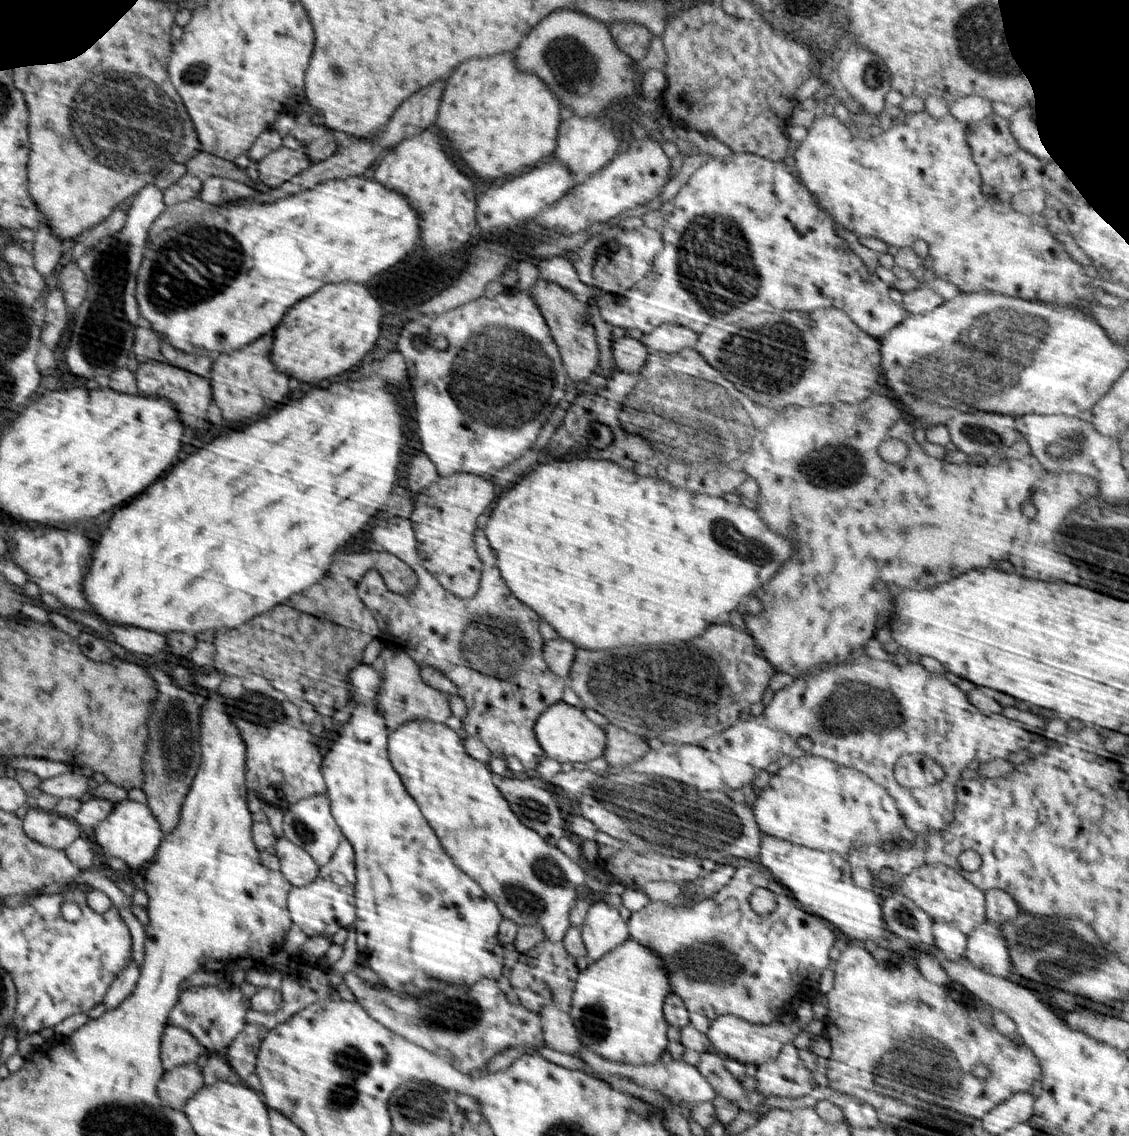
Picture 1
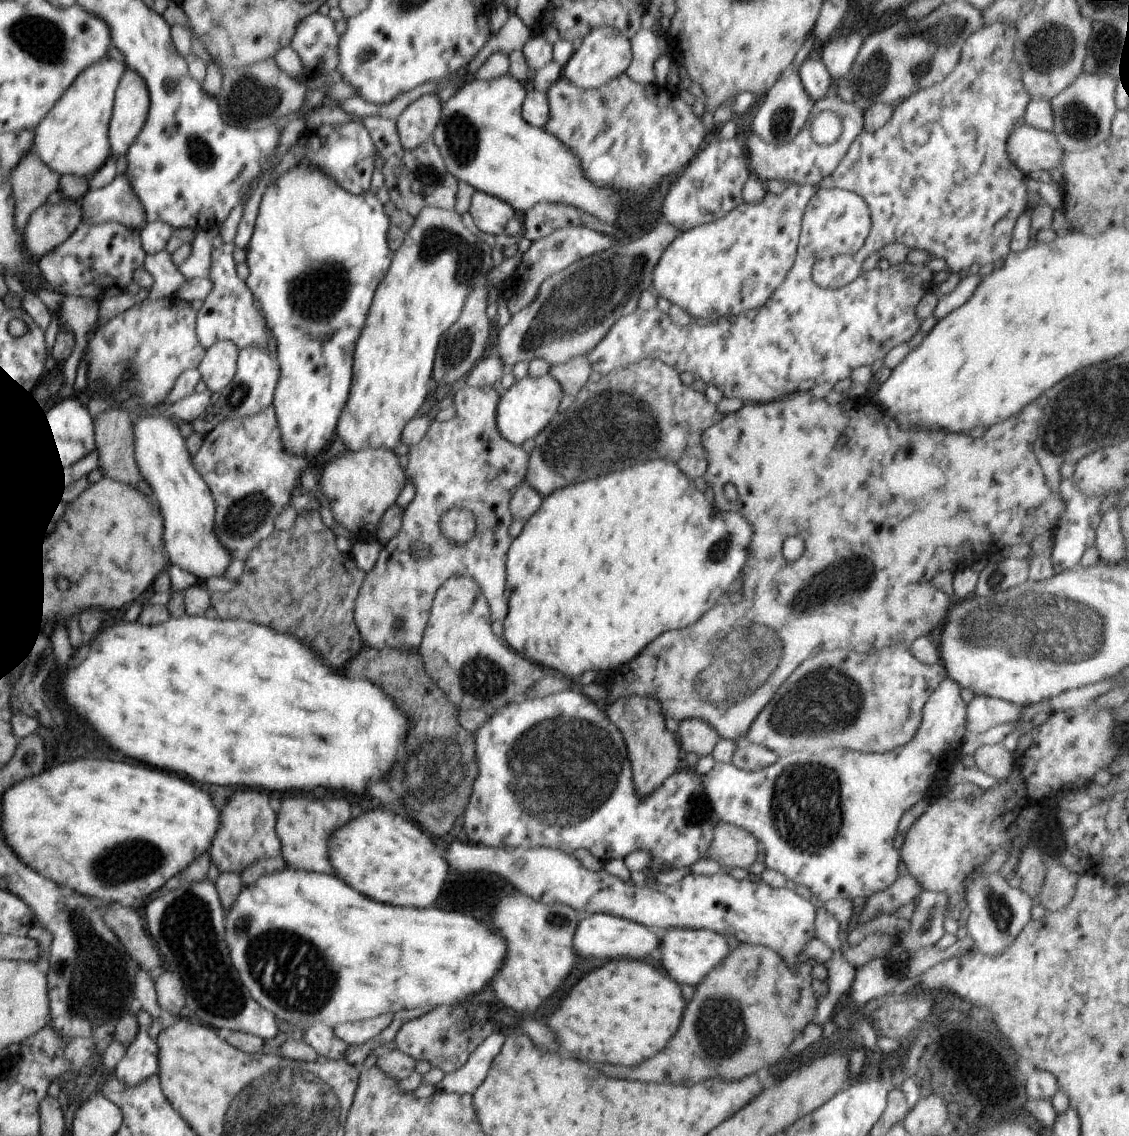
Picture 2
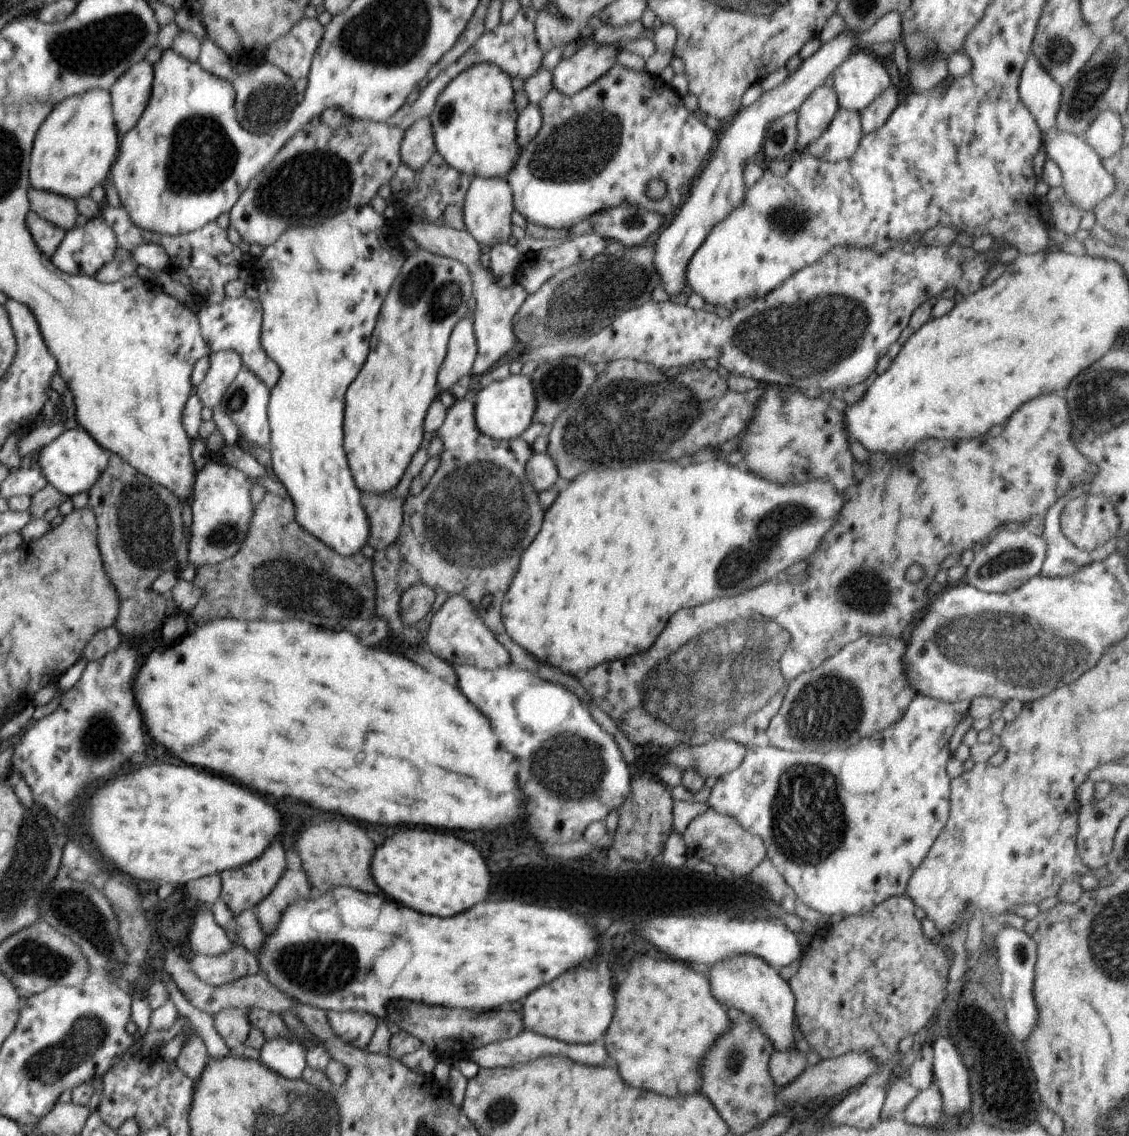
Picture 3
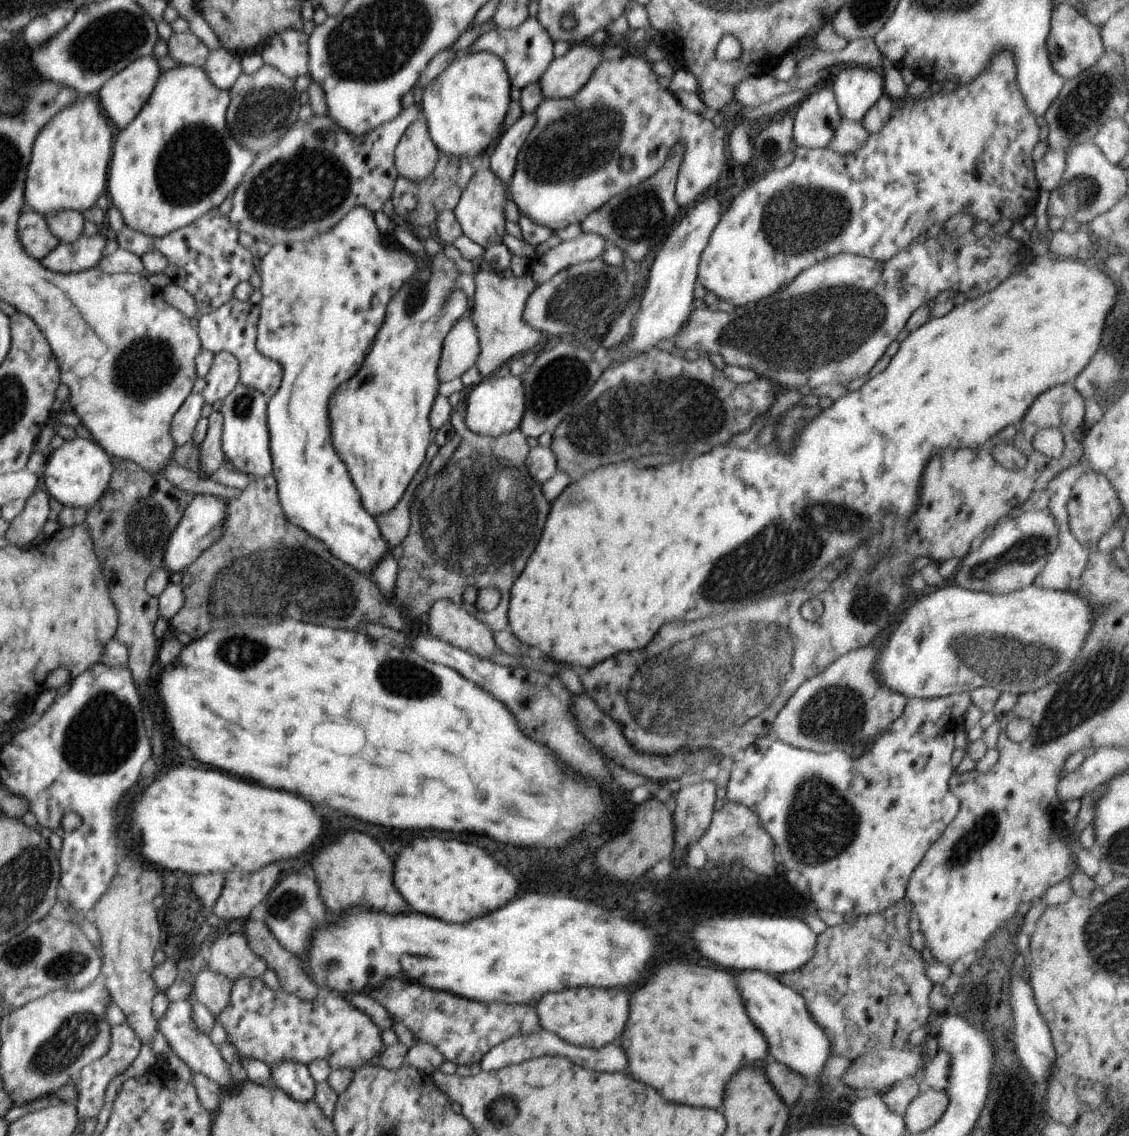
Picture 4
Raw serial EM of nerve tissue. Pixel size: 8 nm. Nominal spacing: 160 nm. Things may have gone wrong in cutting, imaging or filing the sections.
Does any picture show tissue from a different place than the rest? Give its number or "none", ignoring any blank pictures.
none

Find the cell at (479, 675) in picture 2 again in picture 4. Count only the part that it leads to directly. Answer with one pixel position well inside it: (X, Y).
(456, 626)

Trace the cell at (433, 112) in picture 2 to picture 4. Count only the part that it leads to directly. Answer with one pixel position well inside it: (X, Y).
(416, 156)

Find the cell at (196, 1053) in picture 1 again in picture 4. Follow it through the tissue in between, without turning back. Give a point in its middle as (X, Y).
(36, 240)

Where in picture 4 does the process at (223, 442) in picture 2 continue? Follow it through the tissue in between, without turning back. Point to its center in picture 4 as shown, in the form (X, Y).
(202, 525)

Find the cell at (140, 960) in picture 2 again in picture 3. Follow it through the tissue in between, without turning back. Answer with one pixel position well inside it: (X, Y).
(255, 991)

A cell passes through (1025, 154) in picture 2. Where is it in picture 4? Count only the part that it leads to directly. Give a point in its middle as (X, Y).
(1092, 185)

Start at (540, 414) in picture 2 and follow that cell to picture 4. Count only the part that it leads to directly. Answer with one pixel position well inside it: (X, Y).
(496, 407)

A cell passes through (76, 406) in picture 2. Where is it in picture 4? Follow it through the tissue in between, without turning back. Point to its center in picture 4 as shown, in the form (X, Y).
(77, 475)

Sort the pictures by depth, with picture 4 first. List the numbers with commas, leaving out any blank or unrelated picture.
4, 3, 1, 2

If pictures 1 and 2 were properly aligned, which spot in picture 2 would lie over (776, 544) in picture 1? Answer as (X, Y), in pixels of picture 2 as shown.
(774, 526)

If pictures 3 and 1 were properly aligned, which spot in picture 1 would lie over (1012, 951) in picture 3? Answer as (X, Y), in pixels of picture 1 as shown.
(872, 66)

